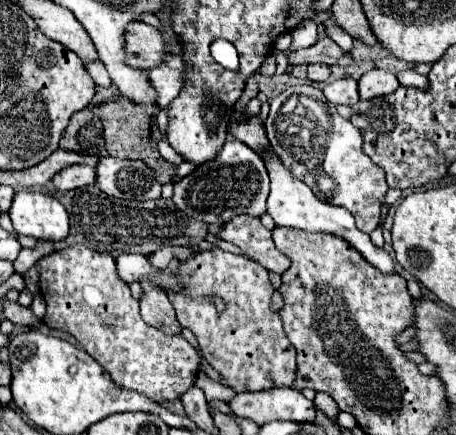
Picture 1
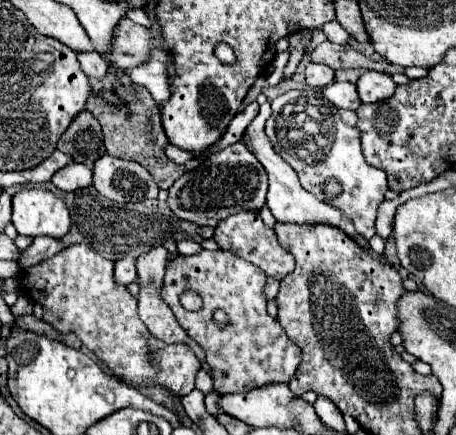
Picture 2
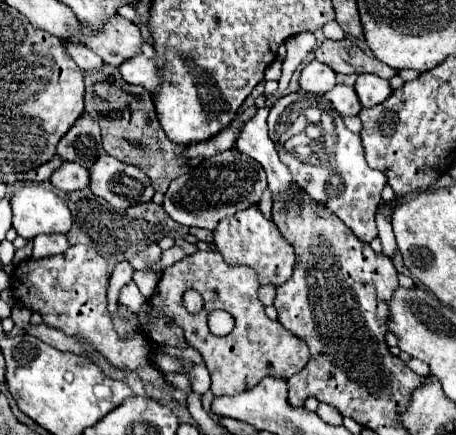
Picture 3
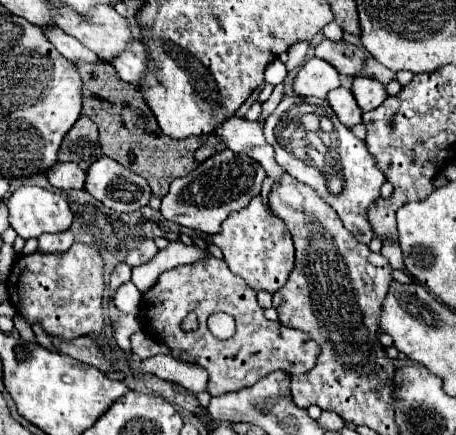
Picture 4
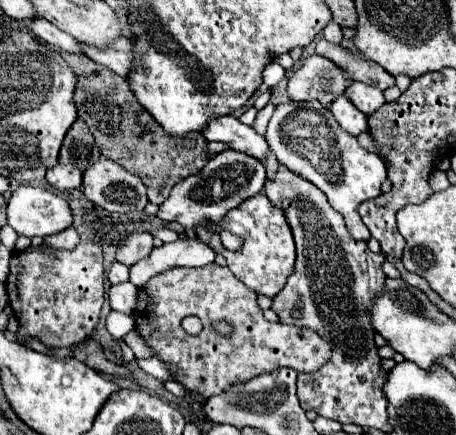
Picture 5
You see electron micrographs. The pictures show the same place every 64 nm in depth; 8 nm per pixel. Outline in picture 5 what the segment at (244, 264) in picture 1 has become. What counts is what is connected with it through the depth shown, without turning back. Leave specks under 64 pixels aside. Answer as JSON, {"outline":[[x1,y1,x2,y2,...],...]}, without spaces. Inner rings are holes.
{"outline":[[216,262,202,268,172,268,154,276,138,292,134,320,136,330,146,344,154,348,156,356,184,376,176,380,184,388,200,392,206,398,226,392,232,384,248,382,276,368,314,372,332,354,328,342,314,330,268,322,256,302,256,292,244,286,226,266,218,266],[190,314,202,320,204,328,198,336,188,336,180,326,182,318],[214,320,232,322,234,332,230,336,218,336,212,332]]}

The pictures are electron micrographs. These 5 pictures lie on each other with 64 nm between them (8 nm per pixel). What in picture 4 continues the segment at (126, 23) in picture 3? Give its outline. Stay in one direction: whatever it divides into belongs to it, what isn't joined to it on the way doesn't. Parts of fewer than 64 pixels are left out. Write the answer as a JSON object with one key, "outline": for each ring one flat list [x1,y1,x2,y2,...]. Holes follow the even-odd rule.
{"outline":[[60,6,60,14,56,18,56,26,62,28,66,34,78,38,84,46,88,46,92,52,96,52,100,56,100,60,110,62,116,56,120,56,120,52,124,52,130,44,132,44,132,30,126,24,126,18,120,16,114,8,110,6,96,6,90,14,80,16,78,12,74,12,68,6]]}

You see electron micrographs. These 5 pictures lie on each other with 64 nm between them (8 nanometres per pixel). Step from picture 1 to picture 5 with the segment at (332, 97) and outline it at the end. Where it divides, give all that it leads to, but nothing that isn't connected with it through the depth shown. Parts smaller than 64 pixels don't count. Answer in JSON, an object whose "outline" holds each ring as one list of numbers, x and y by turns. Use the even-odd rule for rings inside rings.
{"outline":[[340,94,332,104,330,104,330,110,334,114,334,118,338,120,338,124,352,136,358,136,360,132,368,130,368,124,366,124,366,116,354,106,350,104,350,100,346,98,346,94]]}

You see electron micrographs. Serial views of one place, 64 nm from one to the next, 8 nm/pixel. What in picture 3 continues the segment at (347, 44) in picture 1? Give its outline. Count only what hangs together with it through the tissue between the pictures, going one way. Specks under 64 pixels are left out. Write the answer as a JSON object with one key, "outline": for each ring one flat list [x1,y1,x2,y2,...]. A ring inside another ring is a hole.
{"outline":[[328,22,324,28,322,28,322,32,324,32,324,36,326,38,330,38,330,40,344,40,346,38,346,34,344,34,344,30,338,26,338,22]]}

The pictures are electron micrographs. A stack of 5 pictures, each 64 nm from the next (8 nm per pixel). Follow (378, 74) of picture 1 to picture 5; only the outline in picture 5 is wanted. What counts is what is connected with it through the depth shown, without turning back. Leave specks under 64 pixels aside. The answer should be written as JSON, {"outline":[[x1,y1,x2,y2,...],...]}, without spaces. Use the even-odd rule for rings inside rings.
{"outline":[[352,82,350,88,346,88,346,96,364,114,376,112,376,108,380,108,386,102,380,88,370,86,370,84,364,84,364,82]]}

